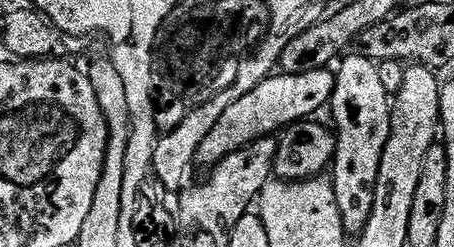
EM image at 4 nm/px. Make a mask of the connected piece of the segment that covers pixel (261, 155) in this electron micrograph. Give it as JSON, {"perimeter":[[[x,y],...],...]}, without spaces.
{"perimeter":[[[268,137],[253,141],[248,147],[237,149],[237,153],[225,157],[216,167],[210,168],[208,175],[211,176],[204,183],[191,188],[188,186],[177,207],[187,207],[187,217],[195,215],[195,219],[199,219],[204,229],[227,227],[233,230],[237,221],[241,221],[241,217],[248,214],[250,207],[247,206],[250,203],[252,206],[258,200],[263,187],[272,182],[275,169],[275,145],[276,140]]]}

